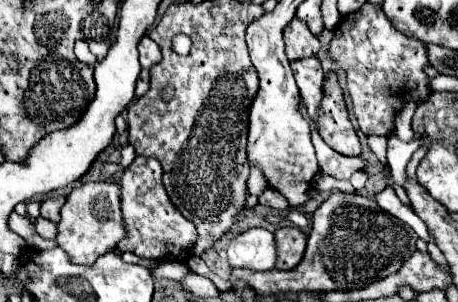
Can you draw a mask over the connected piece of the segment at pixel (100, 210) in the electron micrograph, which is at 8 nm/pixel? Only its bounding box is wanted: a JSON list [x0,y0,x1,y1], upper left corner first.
[56,181,126,265]

